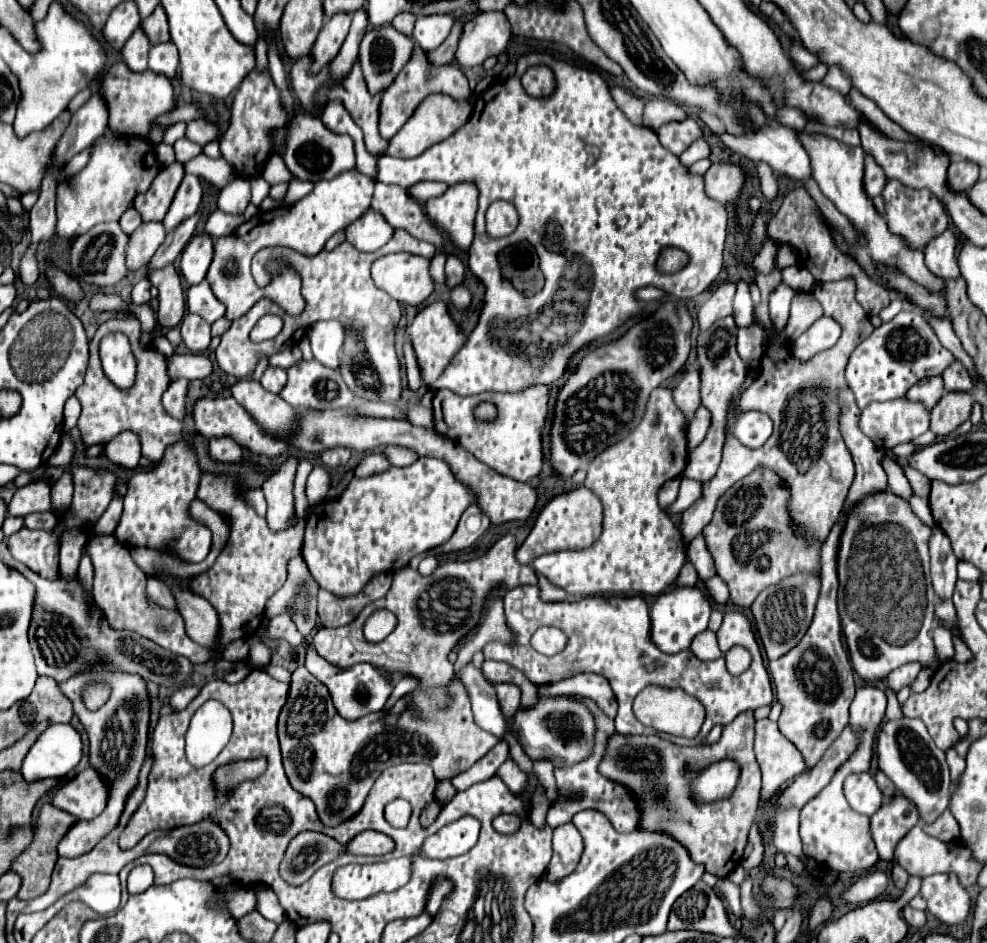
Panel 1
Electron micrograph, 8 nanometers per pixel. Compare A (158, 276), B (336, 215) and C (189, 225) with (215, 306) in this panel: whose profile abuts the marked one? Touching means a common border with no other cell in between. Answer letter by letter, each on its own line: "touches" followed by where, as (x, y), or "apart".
A: touches (184, 303)
B: touches (215, 296)
C: apart

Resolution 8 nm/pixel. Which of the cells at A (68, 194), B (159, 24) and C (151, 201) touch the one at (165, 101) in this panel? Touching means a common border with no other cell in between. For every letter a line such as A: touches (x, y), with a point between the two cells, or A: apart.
A: touches (134, 136)
B: apart
C: apart

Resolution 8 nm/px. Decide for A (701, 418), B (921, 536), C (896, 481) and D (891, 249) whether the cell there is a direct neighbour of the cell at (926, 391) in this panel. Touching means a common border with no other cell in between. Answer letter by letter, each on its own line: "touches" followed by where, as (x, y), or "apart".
A: apart
B: apart
C: apart
D: apart

